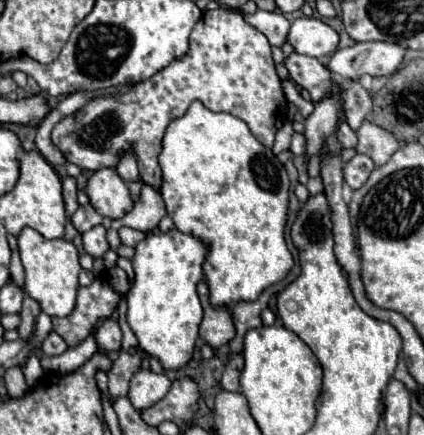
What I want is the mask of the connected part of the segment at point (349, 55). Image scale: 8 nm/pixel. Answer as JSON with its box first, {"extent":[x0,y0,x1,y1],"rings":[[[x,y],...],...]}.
{"extent":[327,41,405,79],"rings":[[[363,41],[353,47],[339,49],[327,63],[327,67],[347,79],[357,79],[363,73],[369,75],[393,75],[401,65],[405,49],[389,41]]]}

